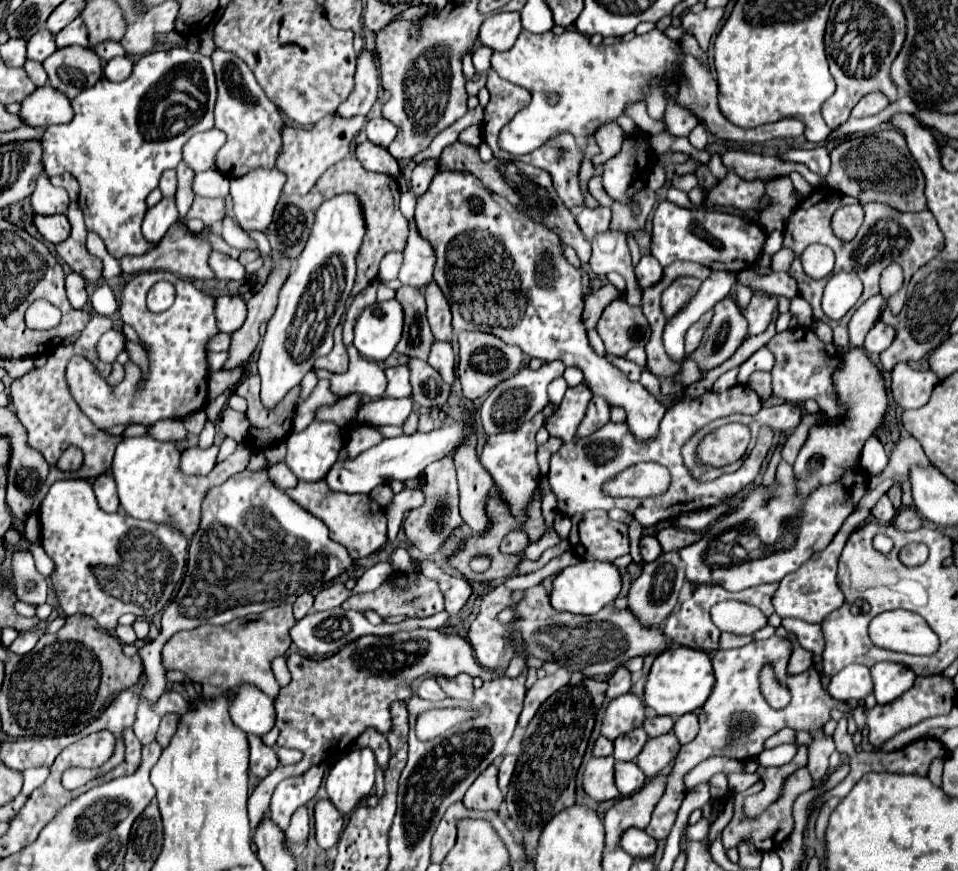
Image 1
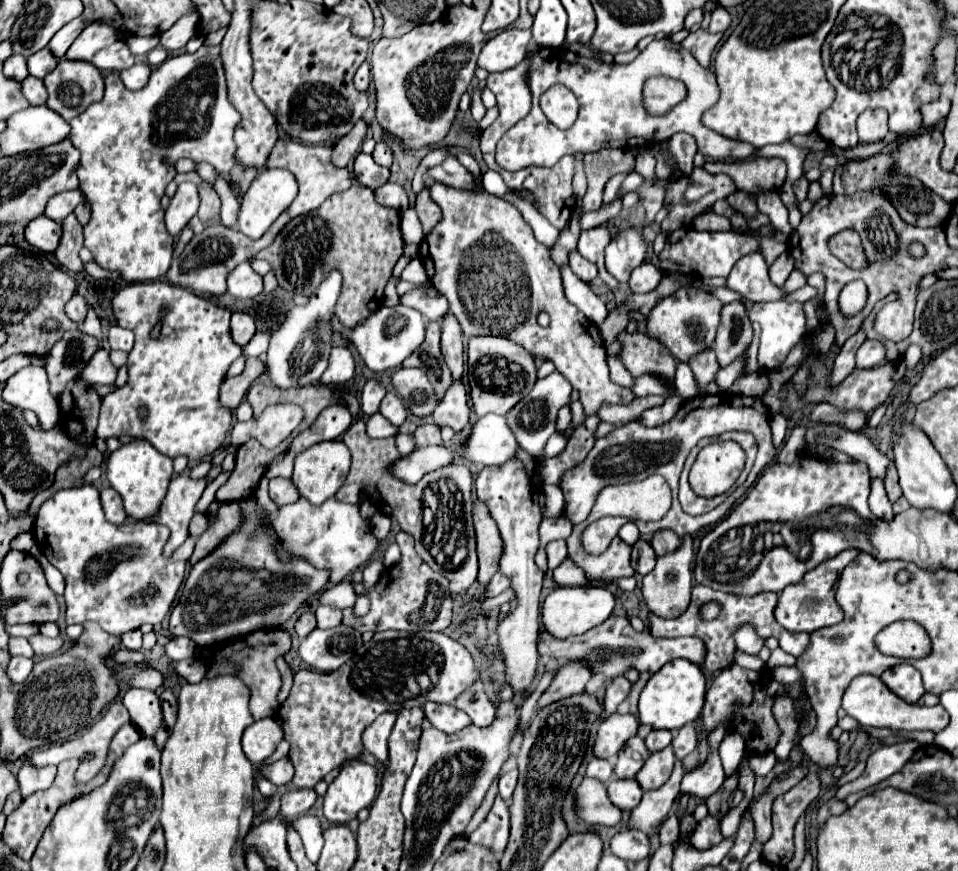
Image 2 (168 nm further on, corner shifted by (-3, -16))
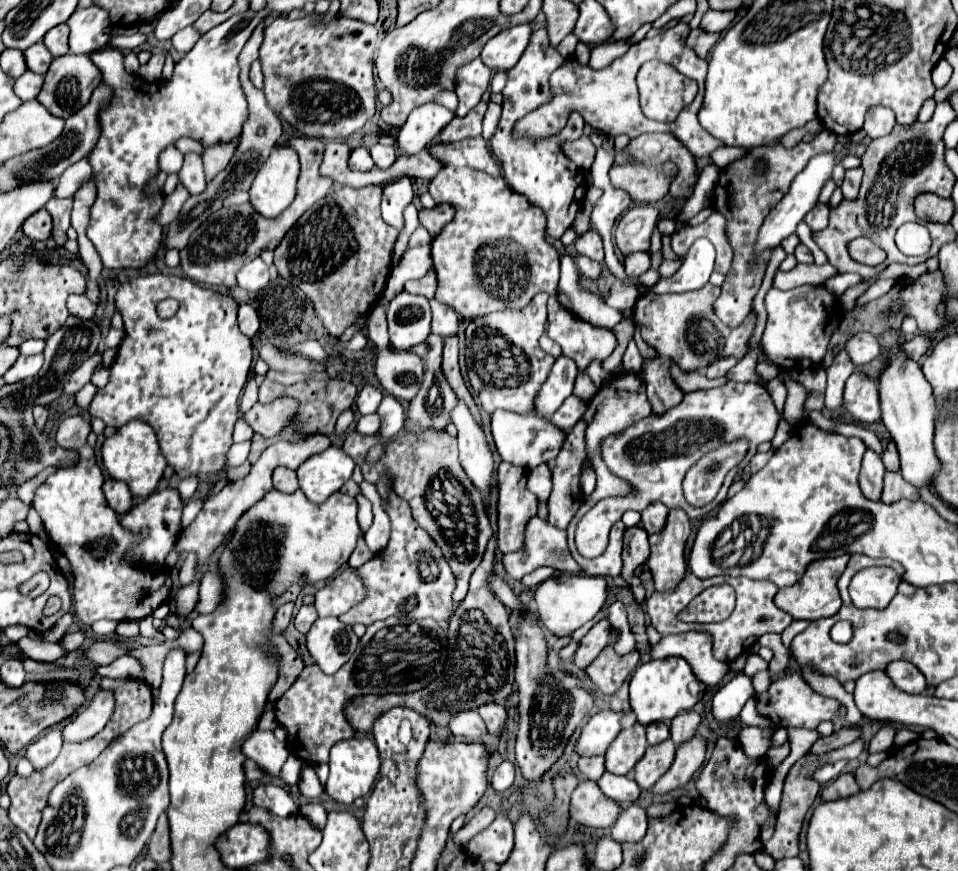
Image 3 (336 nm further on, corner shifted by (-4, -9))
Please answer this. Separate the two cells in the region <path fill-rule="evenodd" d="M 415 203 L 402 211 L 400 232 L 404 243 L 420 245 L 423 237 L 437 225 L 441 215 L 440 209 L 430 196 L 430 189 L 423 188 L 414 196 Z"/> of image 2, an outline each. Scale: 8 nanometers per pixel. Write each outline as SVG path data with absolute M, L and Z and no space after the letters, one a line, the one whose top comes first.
M426 187L417 193L413 199L415 199L415 203L412 200L412 205L417 211L419 220L421 220L423 233L427 235L437 225L441 217L439 206L433 202L430 196L430 189Z
M409 205L407 210L402 211L400 232L404 243L420 245L423 237L426 236L426 234L423 233L421 220L419 220L417 211L415 211L413 205Z

